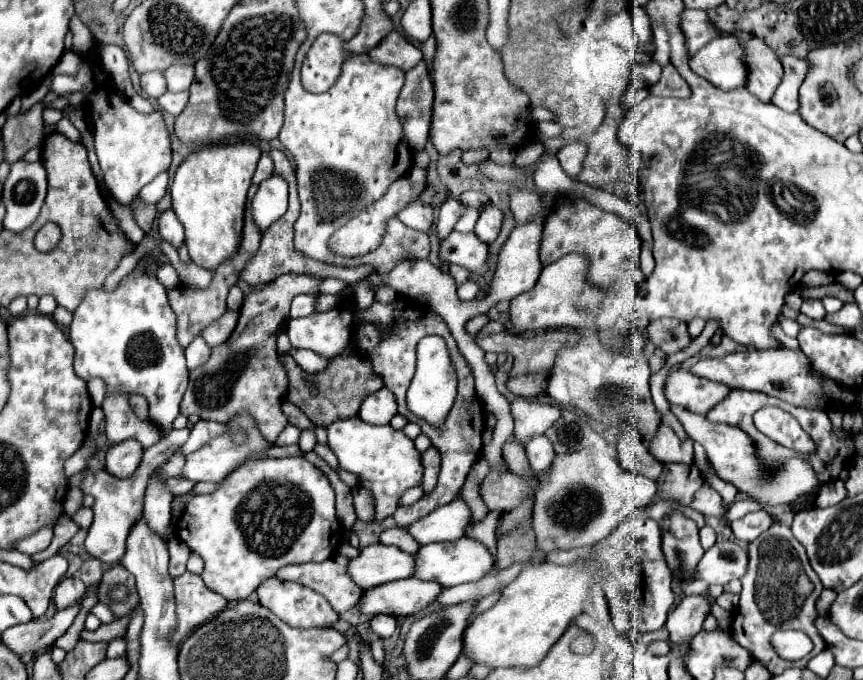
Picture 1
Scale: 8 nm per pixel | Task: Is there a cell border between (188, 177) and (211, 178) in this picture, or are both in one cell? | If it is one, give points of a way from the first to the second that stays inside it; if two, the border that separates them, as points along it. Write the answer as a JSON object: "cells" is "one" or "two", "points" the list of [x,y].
{"cells":"one","points":[[202,178]]}

